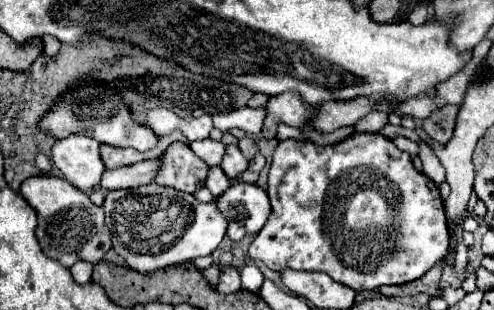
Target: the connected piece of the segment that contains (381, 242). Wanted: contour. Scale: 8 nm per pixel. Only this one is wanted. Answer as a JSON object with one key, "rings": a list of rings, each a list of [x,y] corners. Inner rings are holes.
{"rings":[[[352,133],[348,139],[344,139],[336,145],[328,145],[328,147],[320,147],[320,145],[314,145],[310,141],[302,141],[302,139],[280,141],[272,153],[272,165],[268,171],[268,197],[270,197],[270,205],[272,205],[272,215],[270,215],[268,223],[264,225],[264,229],[252,241],[250,257],[254,261],[262,261],[272,271],[282,271],[284,267],[300,269],[300,271],[320,271],[320,273],[330,275],[334,281],[360,293],[360,291],[374,291],[380,285],[410,283],[410,281],[422,277],[426,271],[430,271],[448,253],[450,235],[448,235],[448,227],[446,227],[444,203],[442,203],[436,183],[430,181],[424,173],[416,171],[412,165],[412,157],[408,153],[400,151],[390,139],[386,139],[380,133],[374,133],[374,135],[372,133]]]}

